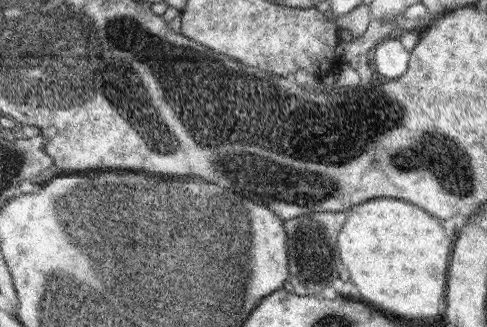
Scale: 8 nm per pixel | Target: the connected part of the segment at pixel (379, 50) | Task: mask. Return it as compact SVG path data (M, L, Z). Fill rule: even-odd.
M388 38L372 49L370 57L374 74L384 80L393 80L405 73L409 52L404 50L399 39Z

